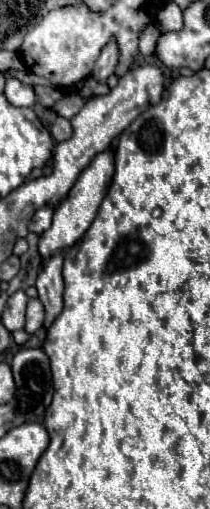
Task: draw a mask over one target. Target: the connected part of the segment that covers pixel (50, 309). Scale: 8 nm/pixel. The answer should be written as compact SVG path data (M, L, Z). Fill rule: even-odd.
M52 256L42 272L38 274L36 288L38 288L38 298L44 304L46 318L44 318L44 328L48 330L54 318L62 312L62 292L64 292L64 282L62 282L62 260L64 256Z

